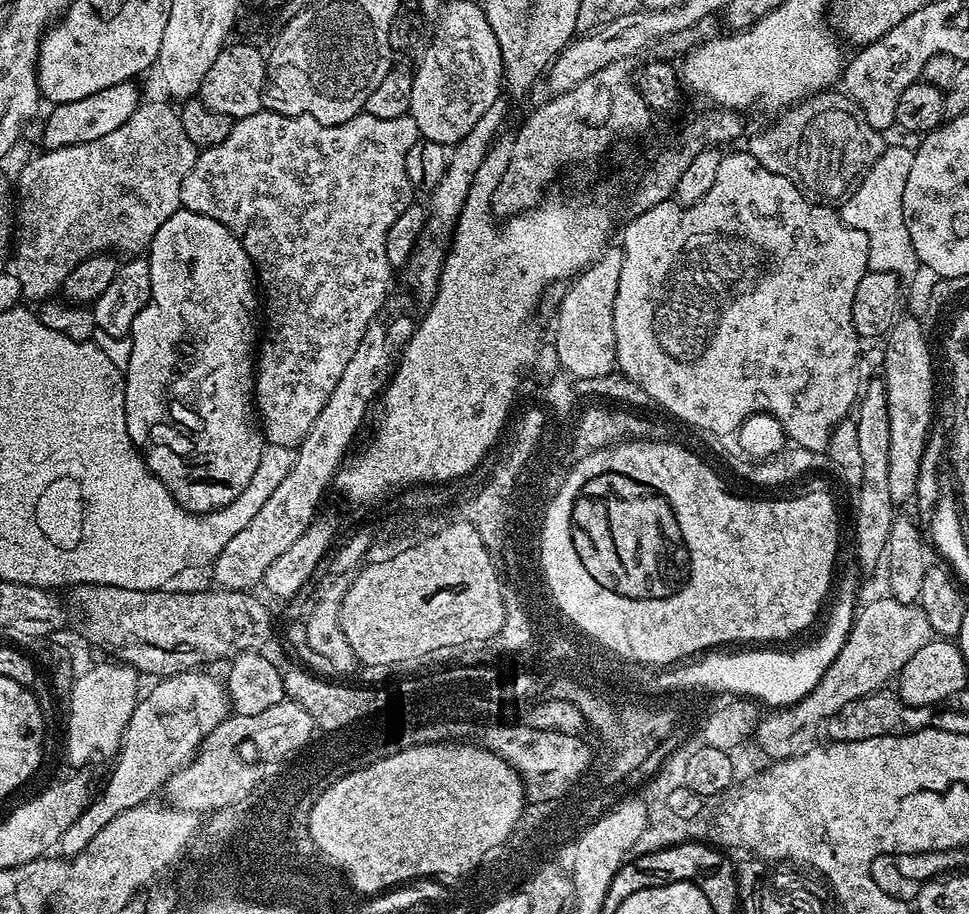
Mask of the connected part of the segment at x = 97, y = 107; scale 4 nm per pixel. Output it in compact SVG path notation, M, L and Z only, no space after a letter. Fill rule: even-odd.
M123 80L118 86L106 86L106 90L98 90L98 94L90 94L86 98L78 98L78 102L57 104L51 109L48 121L44 124L45 149L78 146L82 142L94 142L98 138L118 130L134 110L142 103L139 83L136 80Z

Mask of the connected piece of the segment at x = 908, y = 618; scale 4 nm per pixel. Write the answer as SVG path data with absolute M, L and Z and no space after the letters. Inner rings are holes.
M884 594L881 600L872 600L861 607L852 621L852 629L838 650L838 658L830 662L826 674L797 704L790 704L761 715L756 725L754 741L769 757L769 761L785 760L791 756L810 750L817 743L816 735L821 735L825 721L838 713L842 706L855 699L879 692L888 679L895 677L934 638L930 621L920 609L919 603L903 604Z

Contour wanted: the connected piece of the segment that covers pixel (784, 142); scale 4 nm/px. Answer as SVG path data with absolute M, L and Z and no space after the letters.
M840 90L813 92L811 96L804 97L792 107L783 109L777 116L780 117L769 128L762 129L749 144L746 144L746 151L758 158L758 162L762 162L766 170L789 180L814 204L839 205L868 173L870 166L878 162L886 147L885 133L870 126L870 122L866 122L866 114L862 114L858 105Z

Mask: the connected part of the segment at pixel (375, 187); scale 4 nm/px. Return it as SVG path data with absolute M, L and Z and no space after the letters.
M261 110L235 121L230 134L218 142L218 146L203 149L197 155L190 174L186 174L182 182L181 205L192 212L206 214L206 218L214 218L214 222L222 222L222 226L226 226L226 230L238 238L242 250L246 250L256 270L258 288L262 293L262 339L256 356L254 408L268 444L293 450L300 447L310 434L310 426L314 426L314 418L322 414L322 406L326 406L330 394L334 394L338 378L342 378L354 350L358 350L358 342L362 342L362 334L366 334L366 328L389 299L388 287L392 284L394 270L386 258L386 230L390 230L398 214L402 214L402 210L413 203L414 189L410 178L406 178L406 154L410 154L410 146L414 146L414 142L419 139L421 135L418 126L408 114L398 118L376 118L361 114L341 124L326 126L309 116L283 116Z

